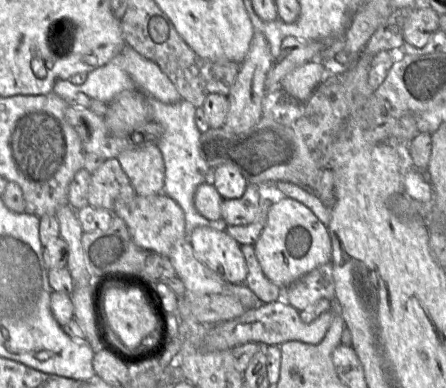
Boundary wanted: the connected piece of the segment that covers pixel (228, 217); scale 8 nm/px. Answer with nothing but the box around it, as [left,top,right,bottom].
[221,183,260,225]

